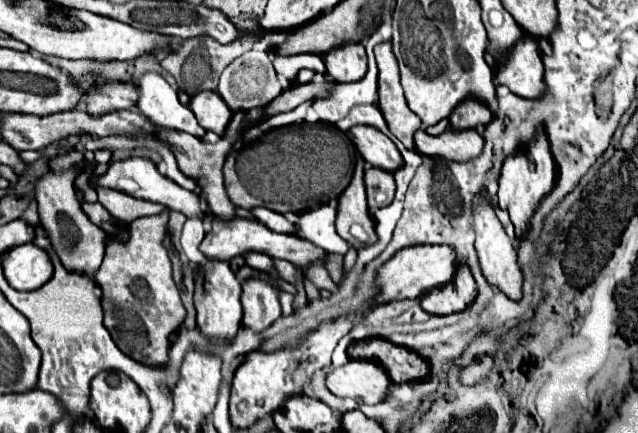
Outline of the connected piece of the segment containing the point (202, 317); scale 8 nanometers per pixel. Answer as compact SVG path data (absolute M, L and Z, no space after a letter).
M206 261L200 265L196 275L196 291L194 291L194 303L196 303L196 321L202 335L206 335L210 341L232 341L240 329L242 321L242 305L240 305L240 281L224 261Z

